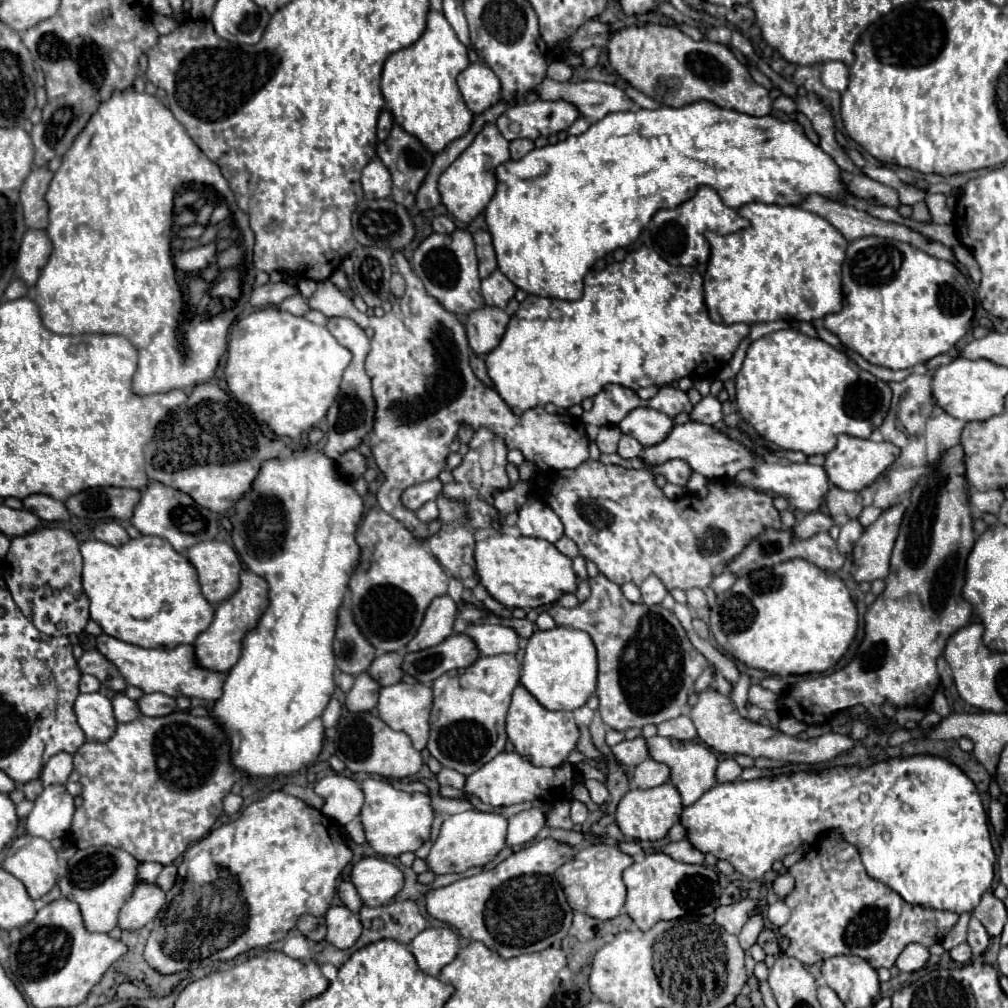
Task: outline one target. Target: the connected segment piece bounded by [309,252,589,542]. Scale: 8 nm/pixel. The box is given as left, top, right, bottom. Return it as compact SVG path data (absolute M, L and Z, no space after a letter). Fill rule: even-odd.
M393 252L395 264L399 274L405 278L407 292L403 298L393 300L393 310L383 314L381 318L367 316L359 312L351 298L345 296L341 290L333 286L331 280L323 280L317 284L317 292L313 294L309 306L313 310L323 312L329 318L351 318L357 326L361 328L373 328L375 338L371 338L371 352L365 362L365 370L371 378L373 384L373 396L377 400L377 412L375 412L375 426L373 432L365 438L365 444L371 448L373 458L383 474L383 482L377 492L379 507L383 508L387 514L391 514L395 520L399 520L417 540L427 540L427 524L423 524L413 511L403 508L401 504L401 492L413 484L421 484L427 480L433 480L439 476L443 470L443 458L449 454L449 444L455 440L457 430L465 424L469 428L487 428L491 430L497 438L501 438L509 450L517 448L523 452L527 462L533 462L539 470L567 470L567 468L577 468L585 460L589 460L589 438L585 434L585 426L581 418L575 416L559 416L559 414L549 414L545 408L531 408L523 416L513 416L513 412L507 408L507 404L501 400L501 396L485 386L471 370L469 366L469 344L465 336L465 328L457 320L453 312L447 312L433 296L425 292L425 286L421 284L419 276L411 270L409 262L401 252ZM437 420L437 425L431 430L431 422Z

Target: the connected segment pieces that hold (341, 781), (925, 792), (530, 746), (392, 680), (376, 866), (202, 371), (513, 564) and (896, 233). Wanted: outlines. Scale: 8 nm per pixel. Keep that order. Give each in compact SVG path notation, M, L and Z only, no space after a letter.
M343 774L325 776L315 784L315 792L325 800L321 812L341 826L359 816L363 804L363 792L353 778Z
M911 756L911 758L893 758L893 760L885 760L885 762L877 762L869 768L831 768L825 770L821 774L807 774L807 772L797 772L797 774L781 774L781 776L773 776L769 780L749 780L749 782L727 782L727 784L717 784L713 786L709 792L705 792L695 804L685 806L681 812L681 820L679 820L685 830L687 830L687 840L693 844L693 848L697 848L703 854L713 854L719 860L727 860L735 872L739 872L741 876L749 878L749 880L761 880L765 872L771 870L775 860L783 860L787 854L797 852L799 846L803 842L813 842L817 834L827 832L827 830L835 830L839 832L847 842L855 844L861 852L863 864L867 868L867 874L887 886L891 886L895 892L899 892L899 896L909 902L909 904L917 904L923 908L935 908L935 910L949 910L955 914L963 914L963 912L973 912L975 906L979 904L981 896L991 888L993 882L993 864L995 864L995 852L991 846L991 838L989 838L989 828L987 828L987 814L983 810L981 798L975 790L975 784L951 762L947 762L945 758L935 758L935 756Z
M521 684L513 690L513 700L507 712L507 738L513 742L515 752L521 754L533 766L557 768L569 756L579 740L579 728L573 720L573 712L551 712L543 708Z
M389 652L389 654L379 654L367 674L379 684L379 686L391 686L391 684L397 684L401 682L403 678L403 670L401 670L401 662L403 662L403 656L399 652Z
M363 858L353 864L351 882L365 906L383 906L403 888L403 874L383 858Z
M125 88L125 90L115 90L111 94L109 100L101 102L97 112L89 118L87 126L79 132L79 136L73 140L71 148L63 154L63 162L59 166L59 170L53 174L53 180L49 184L49 190L45 194L47 200L47 208L49 208L49 226L47 226L47 236L53 244L53 252L49 256L49 262L45 264L37 286L35 286L35 302L39 306L41 312L41 320L43 324L57 334L119 334L125 336L127 340L131 340L139 352L139 366L137 372L133 376L133 392L137 392L139 396L145 394L157 394L157 392L169 392L169 390L185 390L189 386L195 384L203 384L207 380L213 378L215 368L223 356L223 352L227 350L227 332L231 322L235 320L235 316L239 314L239 308L233 310L225 310L221 314L217 314L215 318L205 318L205 320L183 320L183 300L181 300L181 288L177 284L175 278L175 268L173 268L173 260L171 260L171 226L173 226L173 198L175 198L175 188L181 186L183 182L199 182L199 184L211 184L215 186L215 190L219 194L225 196L237 224L245 224L239 226L241 232L247 236L249 234L249 222L245 212L241 212L235 204L235 196L227 184L227 180L223 178L219 166L215 162L211 162L201 150L199 146L191 140L191 136L187 134L185 126L181 122L177 122L177 118L173 116L173 112L157 98L151 96L147 92L139 92L137 88Z
M495 534L475 544L475 564L479 582L485 590L507 608L537 608L557 602L563 594L575 592L577 576L571 560L553 544L539 538Z
M819 194L807 196L799 206L801 206L803 210L809 210L809 212L813 212L813 214L819 214L819 216L825 218L827 222L831 222L849 242L851 242L851 240L857 240L857 238L861 238L861 236L885 236L885 238L893 238L893 240L901 240L901 242L913 244L915 248L921 248L923 252L929 252L931 256L937 256L937 258L943 258L943 260L951 260L953 264L957 264L953 252L951 252L947 246L943 246L941 242L929 242L923 234L919 234L919 232L915 232L915 230L911 230L911 228L907 228L907 226L893 224L893 222L883 222L883 220L879 220L879 218L875 218L875 216L869 216L867 212L855 210L853 206L839 204L839 202L831 200L831 198L819 196Z

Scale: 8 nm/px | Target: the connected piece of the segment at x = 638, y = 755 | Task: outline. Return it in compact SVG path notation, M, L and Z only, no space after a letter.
M635 738L635 740L623 740L619 744L615 744L611 748L611 752L615 754L615 760L621 766L637 766L643 760L649 758L649 752L645 752L645 740L643 738Z

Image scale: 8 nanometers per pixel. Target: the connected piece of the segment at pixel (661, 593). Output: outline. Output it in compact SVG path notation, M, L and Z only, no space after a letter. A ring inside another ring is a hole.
M649 576L649 580L645 580L639 588L641 588L643 604L647 604L647 606L661 604L667 594L667 588L661 584L661 580L657 580L657 576Z

